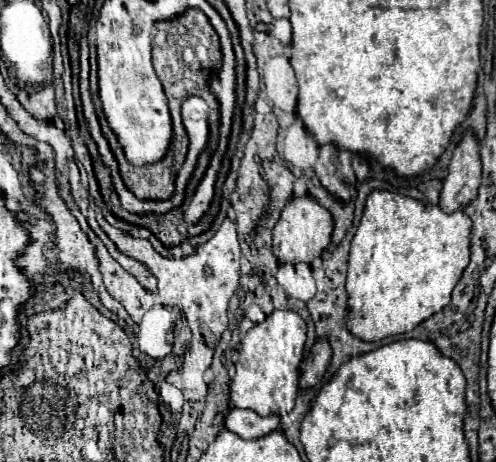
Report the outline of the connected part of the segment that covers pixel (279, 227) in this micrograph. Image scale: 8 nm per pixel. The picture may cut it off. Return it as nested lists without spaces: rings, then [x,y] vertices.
[[[312,196],[292,198],[290,204],[282,210],[278,224],[274,226],[272,252],[280,264],[312,264],[328,248],[332,236],[332,216],[322,208]]]

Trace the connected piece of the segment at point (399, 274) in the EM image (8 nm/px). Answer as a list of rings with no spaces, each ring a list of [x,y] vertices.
[[[380,190],[372,192],[366,200],[364,216],[354,234],[348,256],[348,332],[364,342],[378,342],[388,336],[410,332],[420,322],[428,320],[428,316],[448,306],[452,290],[470,260],[470,226],[470,218],[462,210],[444,214],[440,206],[418,202],[408,196]]]

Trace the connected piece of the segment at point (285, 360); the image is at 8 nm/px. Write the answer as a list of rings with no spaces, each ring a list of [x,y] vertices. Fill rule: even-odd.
[[[274,310],[262,324],[256,324],[242,340],[242,348],[238,350],[240,360],[236,362],[236,376],[230,384],[230,400],[236,408],[254,410],[258,416],[270,416],[280,412],[290,412],[294,408],[294,400],[298,396],[298,366],[302,362],[306,342],[306,324],[304,320],[290,310]]]

